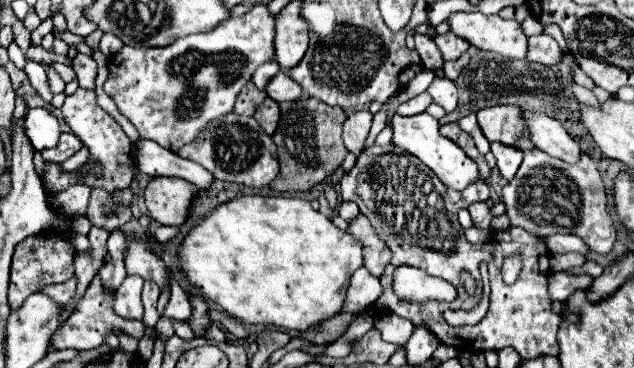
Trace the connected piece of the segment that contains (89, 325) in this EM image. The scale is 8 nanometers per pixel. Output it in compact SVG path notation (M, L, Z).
M96 274L94 280L90 282L86 294L82 296L80 304L76 306L76 312L72 312L72 316L68 318L68 324L64 324L64 328L60 328L60 332L54 334L52 338L52 348L54 350L64 350L64 348L76 348L76 350L90 350L90 348L98 348L104 344L104 340L114 332L124 332L132 338L140 338L144 334L144 324L138 320L126 320L122 316L118 316L114 312L114 292L108 292L100 280L100 276Z

